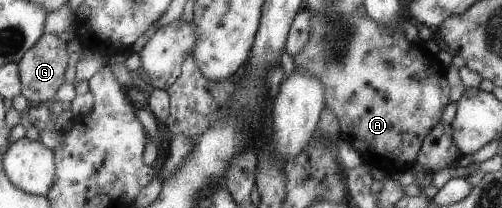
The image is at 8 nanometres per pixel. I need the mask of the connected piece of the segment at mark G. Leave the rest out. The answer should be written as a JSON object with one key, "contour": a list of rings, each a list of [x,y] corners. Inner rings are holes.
{"contour":[[[47,33],[44,38],[21,60],[20,68],[23,82],[23,95],[30,105],[49,104],[56,101],[61,86],[66,84],[65,74],[71,64],[71,56],[67,50],[68,40],[57,33]]]}

